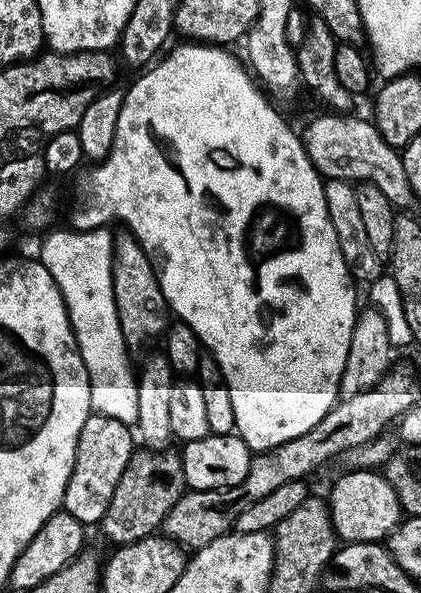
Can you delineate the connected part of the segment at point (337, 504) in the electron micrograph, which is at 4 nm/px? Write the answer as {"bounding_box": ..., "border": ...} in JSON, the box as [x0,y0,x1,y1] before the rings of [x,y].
{"bounding_box":[327,468,403,542],"border":[[[373,468],[344,471],[345,475],[327,494],[329,515],[338,539],[346,542],[381,542],[388,539],[396,526],[403,521],[403,511],[395,488],[386,480],[384,473]]]}

